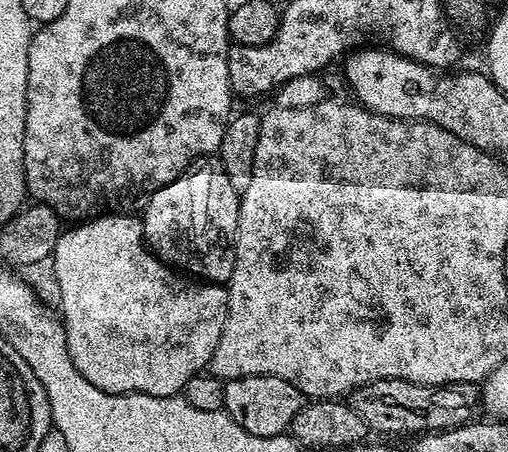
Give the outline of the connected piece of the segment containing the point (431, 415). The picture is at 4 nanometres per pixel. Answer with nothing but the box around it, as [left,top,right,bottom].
[348,379,480,435]

